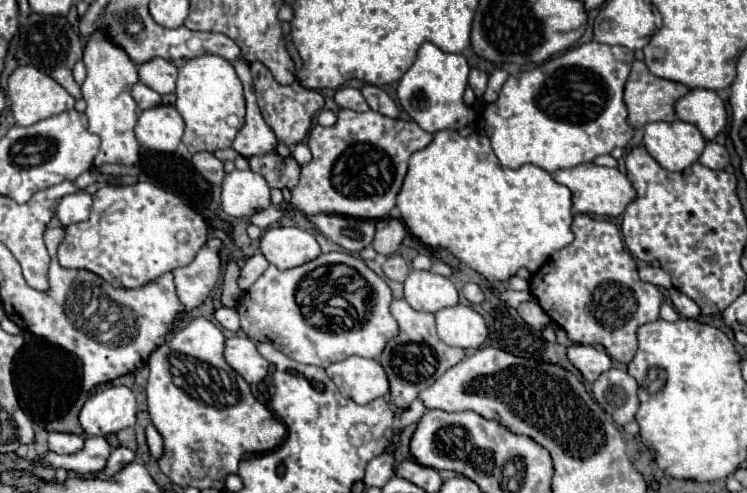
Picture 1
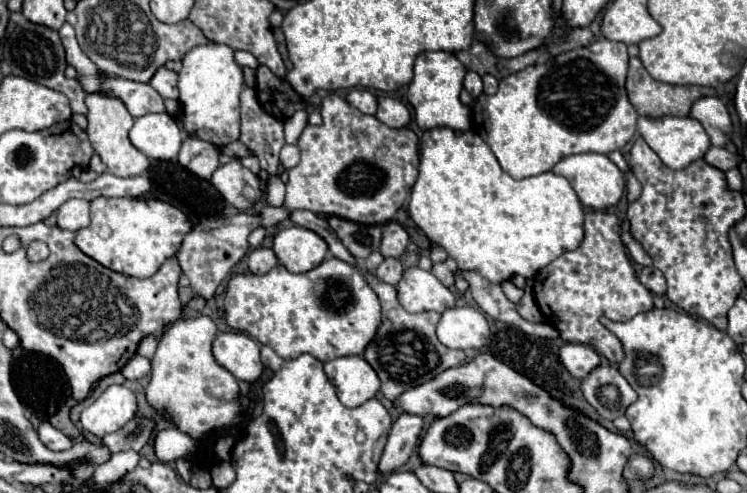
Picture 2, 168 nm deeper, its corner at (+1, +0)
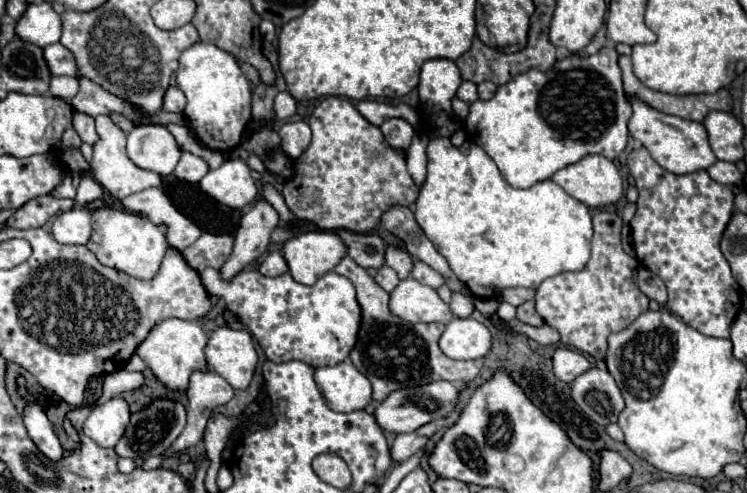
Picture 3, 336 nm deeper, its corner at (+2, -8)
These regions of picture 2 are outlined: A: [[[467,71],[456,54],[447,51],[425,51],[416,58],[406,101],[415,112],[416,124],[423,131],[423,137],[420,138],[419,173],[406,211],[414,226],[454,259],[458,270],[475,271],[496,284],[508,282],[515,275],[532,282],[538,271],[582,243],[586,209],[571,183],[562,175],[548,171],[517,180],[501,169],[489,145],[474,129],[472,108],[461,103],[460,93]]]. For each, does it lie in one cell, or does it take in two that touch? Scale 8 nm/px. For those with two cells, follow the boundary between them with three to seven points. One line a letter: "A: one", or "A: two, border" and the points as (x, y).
A: two, border (473, 129), (462, 131), (447, 127), (435, 127), (426, 129), (423, 132)

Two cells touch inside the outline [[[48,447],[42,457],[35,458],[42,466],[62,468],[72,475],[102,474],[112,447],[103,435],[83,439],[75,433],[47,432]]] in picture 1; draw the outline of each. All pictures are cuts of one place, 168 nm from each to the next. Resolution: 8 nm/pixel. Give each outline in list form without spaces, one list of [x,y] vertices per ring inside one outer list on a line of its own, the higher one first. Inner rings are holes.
[[[47,432],[47,451],[60,455],[73,455],[84,448],[85,439],[75,433]]]
[[[103,435],[88,436],[84,448],[73,455],[60,455],[45,451],[46,455],[35,458],[42,466],[52,466],[54,470],[62,468],[72,475],[89,476],[102,474],[112,447]]]

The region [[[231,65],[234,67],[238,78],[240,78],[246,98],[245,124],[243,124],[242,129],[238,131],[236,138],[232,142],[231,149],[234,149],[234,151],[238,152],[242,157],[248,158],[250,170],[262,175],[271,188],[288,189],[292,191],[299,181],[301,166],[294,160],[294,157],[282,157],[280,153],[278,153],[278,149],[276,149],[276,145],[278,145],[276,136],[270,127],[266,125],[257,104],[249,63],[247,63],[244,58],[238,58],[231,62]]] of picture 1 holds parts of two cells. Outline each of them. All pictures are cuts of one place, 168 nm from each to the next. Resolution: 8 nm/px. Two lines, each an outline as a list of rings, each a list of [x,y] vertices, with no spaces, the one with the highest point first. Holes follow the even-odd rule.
[[[238,58],[231,65],[240,78],[246,98],[245,124],[238,131],[231,149],[246,158],[264,155],[278,145],[276,136],[266,125],[258,107],[249,63],[244,58]]]
[[[276,146],[264,155],[248,158],[250,170],[262,175],[271,188],[292,191],[299,181],[301,166],[294,157],[282,157]]]

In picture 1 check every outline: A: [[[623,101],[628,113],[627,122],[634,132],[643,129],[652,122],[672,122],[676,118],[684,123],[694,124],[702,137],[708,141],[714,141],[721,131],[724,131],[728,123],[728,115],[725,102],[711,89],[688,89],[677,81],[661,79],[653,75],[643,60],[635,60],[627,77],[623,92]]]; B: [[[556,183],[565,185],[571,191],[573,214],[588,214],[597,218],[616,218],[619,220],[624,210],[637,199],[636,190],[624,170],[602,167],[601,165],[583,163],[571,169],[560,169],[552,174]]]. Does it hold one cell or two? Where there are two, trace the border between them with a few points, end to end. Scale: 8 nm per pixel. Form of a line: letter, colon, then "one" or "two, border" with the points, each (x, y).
A: two, border (691, 90), (686, 92), (672, 105), (674, 114), (677, 117)
B: one

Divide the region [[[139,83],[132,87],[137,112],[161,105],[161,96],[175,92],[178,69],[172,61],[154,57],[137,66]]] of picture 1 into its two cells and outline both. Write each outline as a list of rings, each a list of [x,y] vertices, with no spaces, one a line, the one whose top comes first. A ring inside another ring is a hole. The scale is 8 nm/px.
[[[154,57],[137,66],[139,82],[157,91],[159,95],[175,92],[178,69],[172,61]]]
[[[142,82],[135,83],[131,93],[137,105],[138,113],[145,111],[145,109],[161,105],[161,95],[159,95],[157,91],[153,91],[153,89],[144,85]]]

